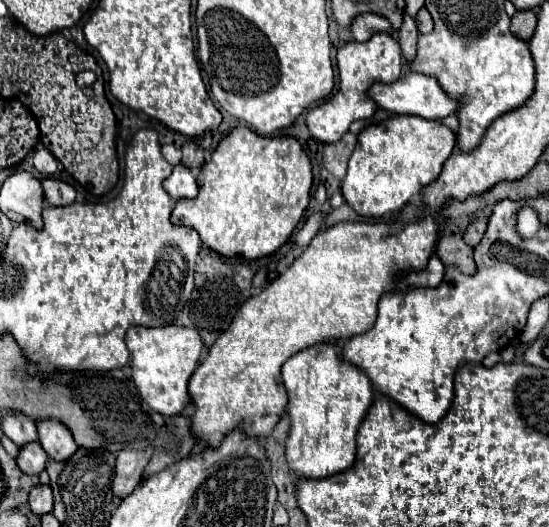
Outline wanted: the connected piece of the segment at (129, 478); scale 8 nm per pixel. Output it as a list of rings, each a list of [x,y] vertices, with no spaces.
[[[152,448],[144,450],[124,450],[116,458],[116,478],[112,490],[116,496],[126,498],[142,480],[142,470],[152,458]]]

